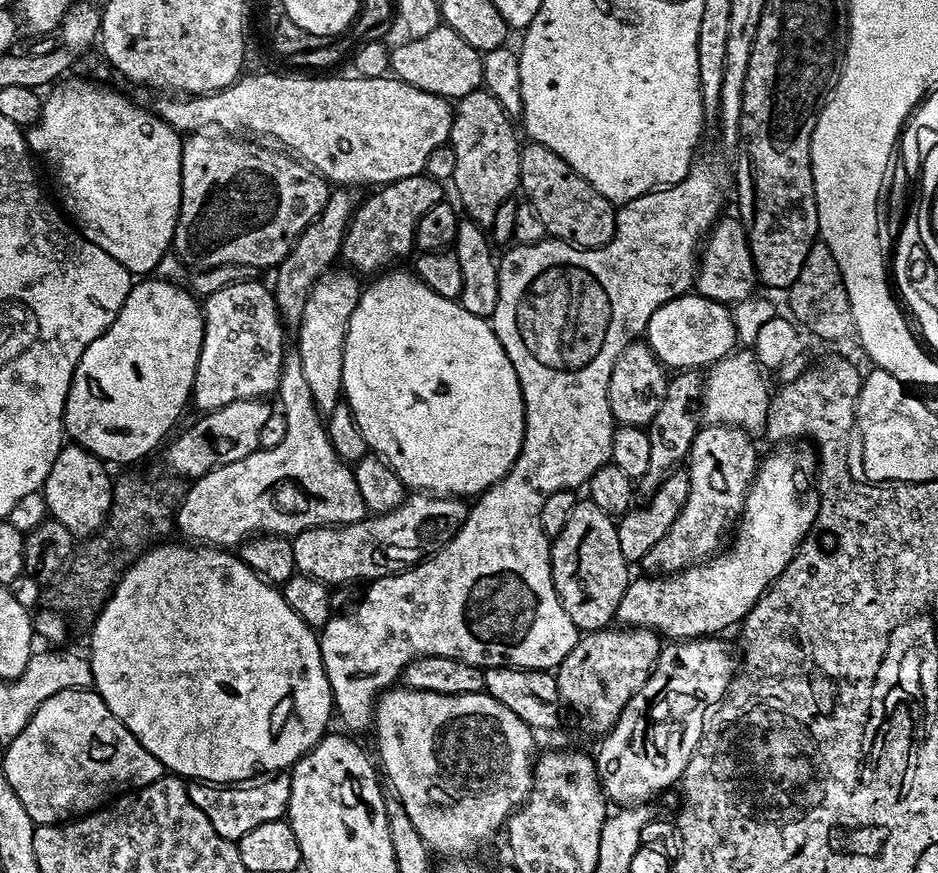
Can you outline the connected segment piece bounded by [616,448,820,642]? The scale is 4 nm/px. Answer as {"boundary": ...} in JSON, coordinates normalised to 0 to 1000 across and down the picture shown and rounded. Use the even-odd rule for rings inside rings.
{"boundary":[[[849,513],[845,518],[823,518],[819,523],[809,528],[806,546],[802,550],[802,556],[797,562],[797,569],[793,576],[793,584],[789,589],[787,604],[784,606],[783,613],[779,615],[780,629],[769,631],[767,635],[760,636],[758,639],[738,647],[736,651],[729,652],[728,655],[723,655],[713,659],[711,662],[695,662],[699,664],[678,664],[675,663],[671,668],[670,674],[663,680],[663,690],[659,690],[659,699],[657,700],[657,710],[662,716],[673,717],[676,719],[693,719],[696,724],[703,726],[705,730],[711,731],[716,735],[724,735],[726,733],[740,733],[743,731],[759,731],[768,724],[771,719],[776,719],[779,715],[788,716],[793,707],[797,704],[797,700],[810,687],[810,684],[819,677],[821,670],[832,661],[838,653],[838,648],[844,643],[845,637],[849,636],[851,629],[858,622],[857,613],[865,607],[866,600],[871,599],[874,589],[874,561],[871,554],[872,545],[872,522],[869,517],[866,518],[861,513]]]}

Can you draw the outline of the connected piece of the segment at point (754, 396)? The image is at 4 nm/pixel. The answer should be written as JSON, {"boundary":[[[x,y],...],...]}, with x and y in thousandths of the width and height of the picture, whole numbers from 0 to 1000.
{"boundary":[[[786,400],[756,420],[752,432],[749,480],[759,488],[764,486],[792,491],[799,498],[813,496],[819,482],[821,447],[812,433],[813,423],[803,402]]]}

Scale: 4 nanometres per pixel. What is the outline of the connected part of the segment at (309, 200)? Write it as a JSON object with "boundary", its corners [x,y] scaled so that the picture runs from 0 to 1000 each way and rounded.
{"boundary":[[[205,153],[195,162],[192,250],[183,270],[183,284],[194,291],[201,308],[225,309],[244,305],[255,305],[261,309],[293,308],[295,302],[303,299],[305,291],[309,291],[317,273],[337,253],[348,236],[352,223],[351,207],[323,183],[293,168],[280,170],[277,165],[280,164],[253,158],[247,153]]]}

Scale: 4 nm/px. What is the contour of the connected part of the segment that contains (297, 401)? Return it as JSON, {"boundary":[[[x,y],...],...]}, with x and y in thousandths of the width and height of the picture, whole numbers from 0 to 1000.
{"boundary":[[[314,401],[308,402],[303,409],[297,454],[297,466],[307,479],[307,491],[305,502],[296,511],[277,513],[254,529],[239,532],[217,545],[208,546],[201,553],[205,554],[201,559],[199,556],[186,597],[190,609],[192,605],[193,612],[197,614],[197,620],[247,630],[261,622],[265,612],[293,612],[312,616],[327,605],[377,599],[393,590],[390,575],[386,570],[386,561],[382,559],[380,542],[354,510],[343,473],[337,466],[330,441],[322,426],[322,410]]]}

